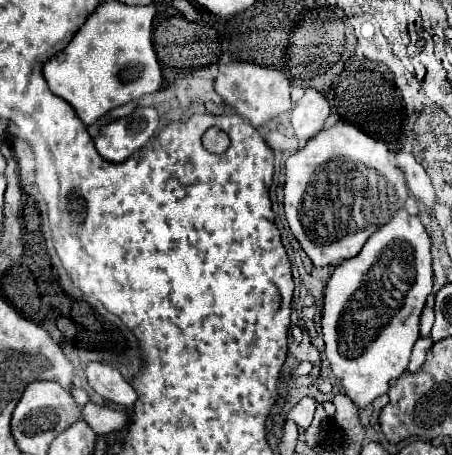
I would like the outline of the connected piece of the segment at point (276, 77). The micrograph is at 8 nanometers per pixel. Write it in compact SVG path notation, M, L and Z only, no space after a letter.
M245 61L220 64L219 75L215 79L215 91L223 97L223 101L229 107L233 107L241 117L249 119L253 127L259 127L259 129L273 117L291 111L289 89L291 89L291 83L281 71L259 67L255 63L245 63Z

